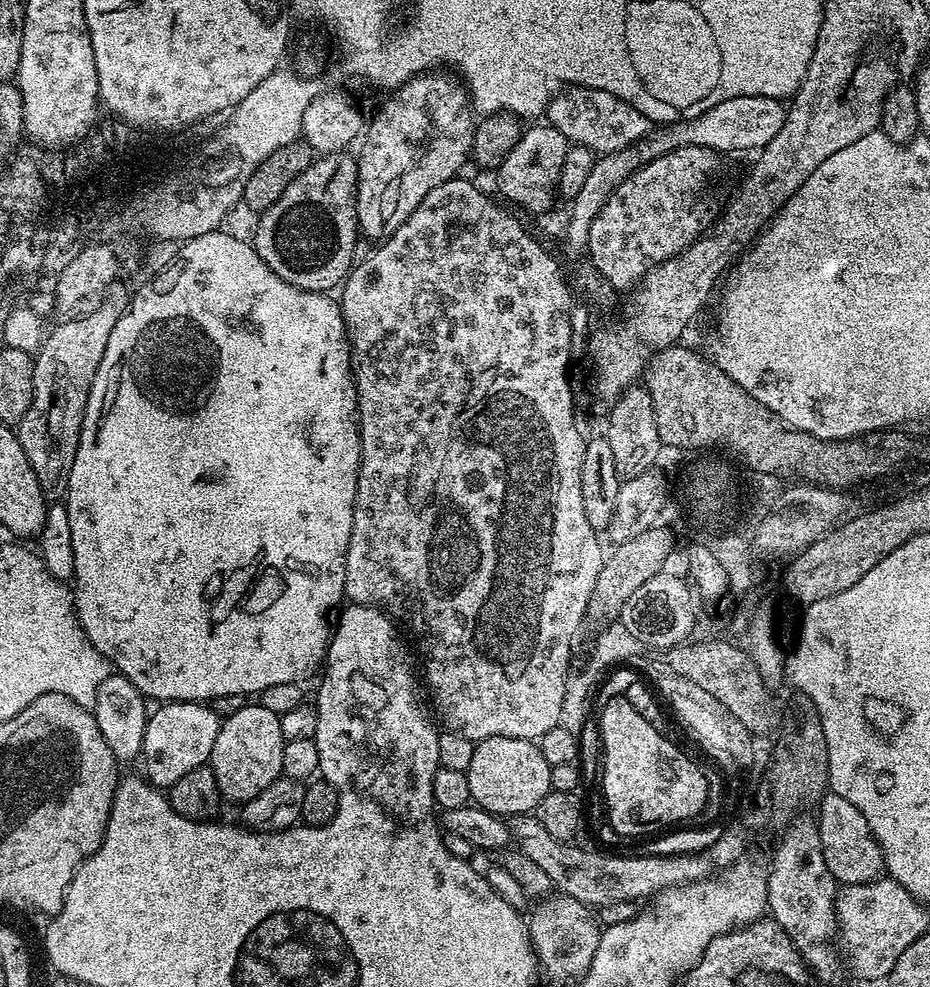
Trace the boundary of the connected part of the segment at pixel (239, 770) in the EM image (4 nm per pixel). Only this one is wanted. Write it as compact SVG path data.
M260 702L245 703L244 708L221 723L210 766L218 778L218 790L225 801L253 800L270 782L281 779L284 735L279 715L263 707Z

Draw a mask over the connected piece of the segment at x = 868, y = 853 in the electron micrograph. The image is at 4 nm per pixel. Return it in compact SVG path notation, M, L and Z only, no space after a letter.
M831 790L825 793L818 806L820 812L816 825L831 876L844 886L868 884L879 879L885 869L884 855L858 808Z

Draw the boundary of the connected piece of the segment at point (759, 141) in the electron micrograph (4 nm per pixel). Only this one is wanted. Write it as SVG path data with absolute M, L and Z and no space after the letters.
M739 96L733 100L725 100L723 104L714 106L693 120L682 120L671 125L665 134L665 145L692 145L709 147L721 154L727 152L759 153L782 130L788 117L788 108L779 100L771 100L765 96Z

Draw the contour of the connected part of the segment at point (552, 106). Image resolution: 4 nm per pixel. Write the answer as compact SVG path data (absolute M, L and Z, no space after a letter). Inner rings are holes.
M572 90L569 96L557 94L547 101L548 120L551 127L558 129L573 145L588 148L597 157L613 156L615 152L627 152L639 140L644 140L648 136L648 131L654 128L653 121L643 116L634 106L630 106L625 100L612 97L608 92L597 92L595 90Z

